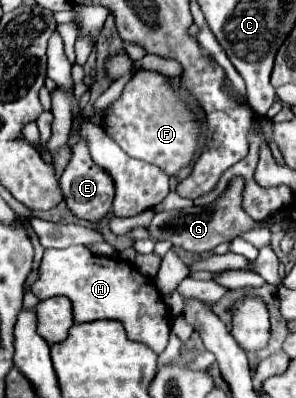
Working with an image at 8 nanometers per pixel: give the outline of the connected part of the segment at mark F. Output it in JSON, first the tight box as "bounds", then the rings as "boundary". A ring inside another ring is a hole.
{"bounds":[106,71,202,175],"boundary":[[[138,71],[106,113],[106,133],[130,157],[158,165],[168,175],[178,173],[198,153],[200,131],[202,123],[198,123],[196,115],[178,101],[166,83],[166,77],[152,71]]]}

